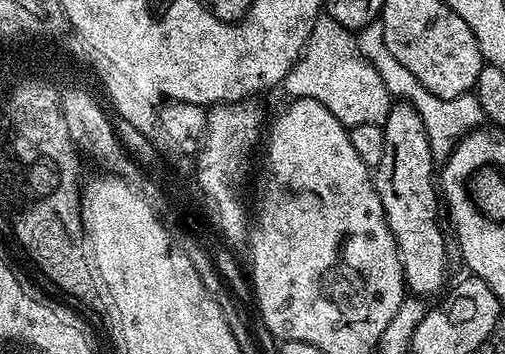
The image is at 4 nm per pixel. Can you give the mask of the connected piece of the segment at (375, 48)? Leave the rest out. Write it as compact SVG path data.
M375 22L361 29L357 33L356 39L360 46L360 54L364 54L364 58L368 58L368 62L376 70L376 74L380 74L391 97L402 102L409 102L420 114L435 161L445 161L454 145L466 133L475 131L481 125L478 123L483 123L482 107L474 92L466 92L456 98L436 98L436 94L432 94L424 86L420 86L420 82L416 82L413 74L405 66L400 66L400 61L391 54L388 46L384 46L384 30L381 23Z

